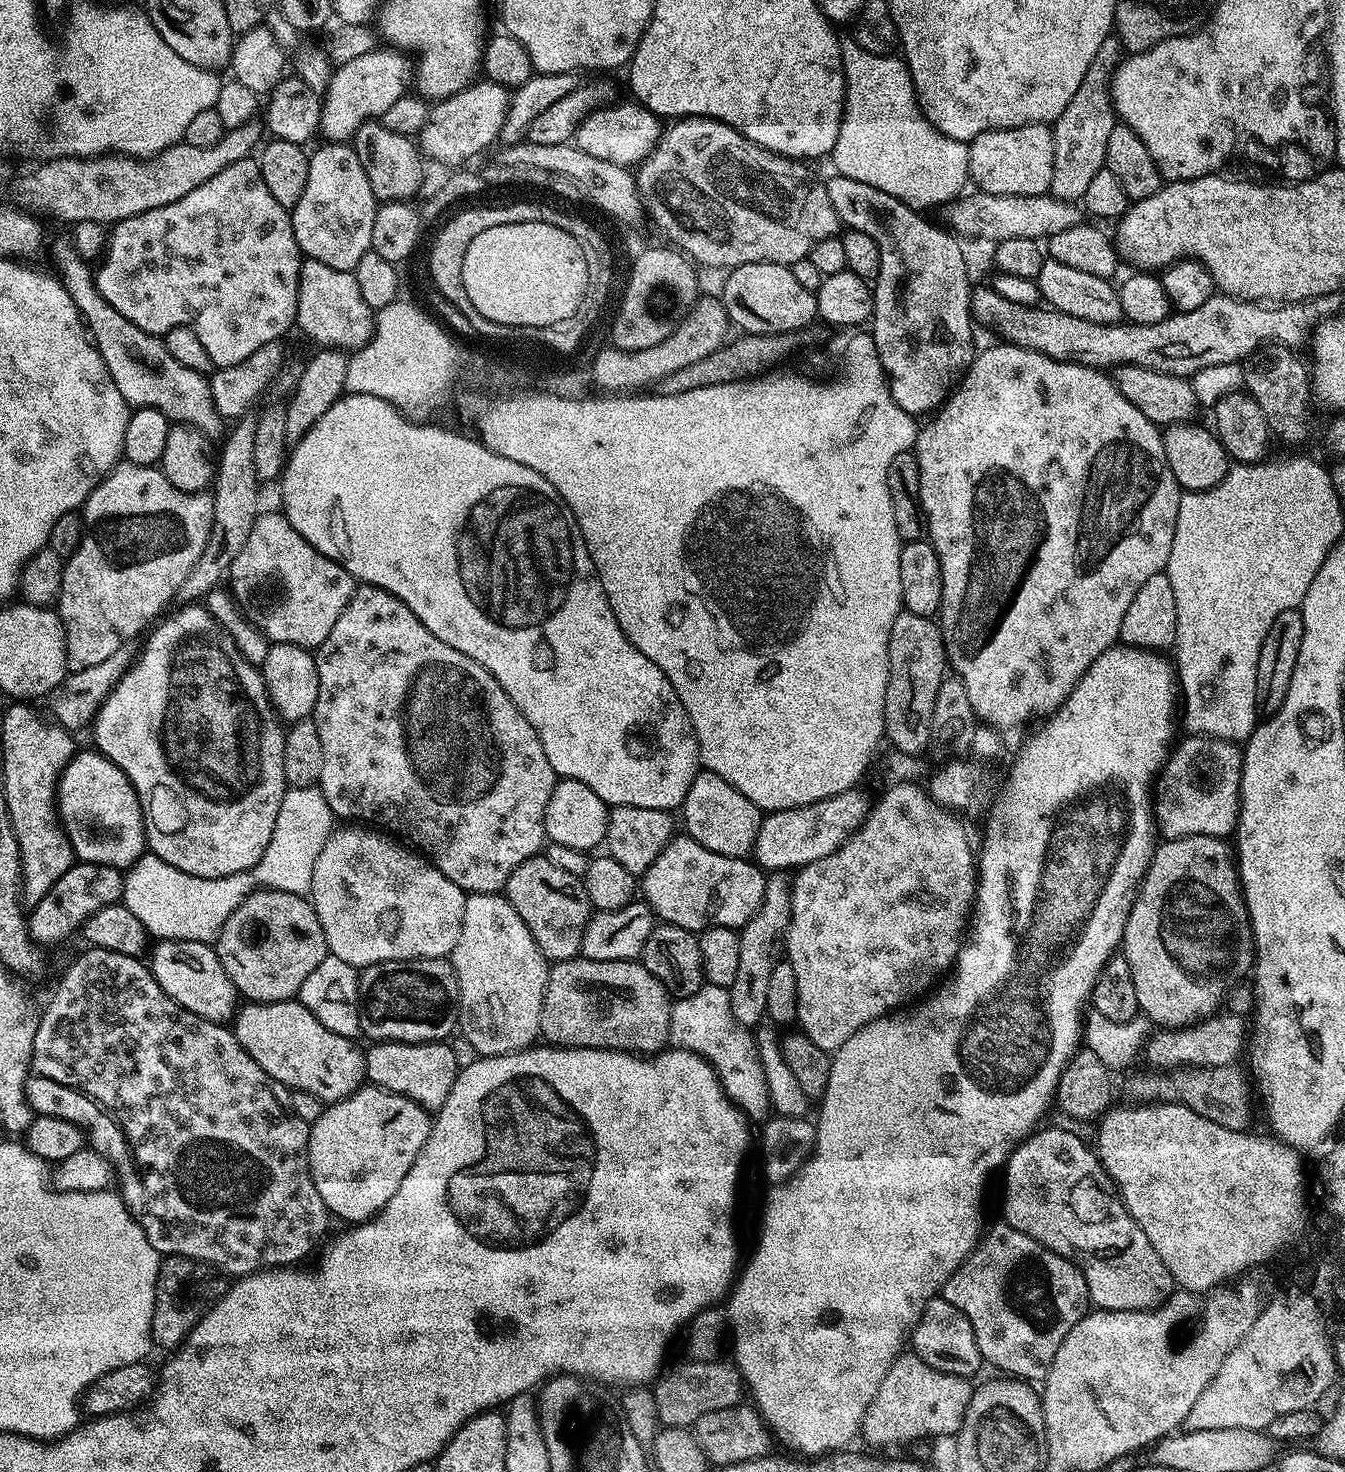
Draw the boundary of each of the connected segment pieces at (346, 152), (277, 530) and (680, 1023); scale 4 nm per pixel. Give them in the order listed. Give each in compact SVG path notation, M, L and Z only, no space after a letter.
M324 142L321 145L316 153L313 151L308 157L310 174L306 174L306 190L302 190L302 198L298 198L298 202L290 209L294 238L307 259L322 262L334 270L351 272L358 262L362 262L362 254L371 249L370 234L374 230L378 201L374 190L370 190L370 178L366 178L366 170L362 170L362 162L355 147L344 142Z
M265 511L257 516L254 522L254 530L250 530L250 538L246 538L246 546L242 546L242 554L238 554L238 558L234 558L230 573L230 581L232 580L232 584L230 583L231 591L237 601L246 609L247 615L251 617L256 626L260 628L272 644L293 644L299 648L315 650L319 648L322 642L326 642L326 638L330 635L330 630L334 630L334 622L338 622L338 614L342 614L342 610L346 610L350 598L356 593L357 581L353 580L351 574L337 560L326 558L317 548L310 546L310 542L306 542L306 538L302 538L302 534L298 534L298 530L294 530L294 526L290 526L288 517L284 515L283 511L267 512Z
M705 984L692 995L679 997L672 1006L670 1016L670 1034L668 1035L669 1045L674 1048L694 1052L711 1065L720 1080L725 1095L730 1102L744 1114L749 1120L757 1124L769 1119L770 1105L768 1101L767 1084L764 1078L763 1068L759 1060L756 1047L755 1035L734 1018L729 1008L728 989L716 987L713 984Z

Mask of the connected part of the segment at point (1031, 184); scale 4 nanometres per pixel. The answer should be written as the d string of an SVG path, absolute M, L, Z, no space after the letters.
M1047 124L990 130L968 144L968 174L971 183L986 194L1043 196L1052 187L1054 138Z

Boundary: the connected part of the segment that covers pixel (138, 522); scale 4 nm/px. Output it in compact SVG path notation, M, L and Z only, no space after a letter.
M109 472L102 483L84 501L82 519L84 522L84 537L74 550L74 554L64 561L62 590L58 601L60 620L64 623L69 672L87 670L90 666L98 666L98 662L106 662L106 658L110 658L110 654L114 654L114 650L125 647L129 642L132 642L128 640L134 639L140 631L143 633L149 626L155 625L161 614L169 607L167 604L172 599L175 601L179 597L182 582L186 582L190 570L194 570L198 558L202 558L202 550L206 550L206 542L210 538L212 497L204 492L183 492L174 486L170 486L170 482L166 484L140 484L140 480L116 480L116 476Z

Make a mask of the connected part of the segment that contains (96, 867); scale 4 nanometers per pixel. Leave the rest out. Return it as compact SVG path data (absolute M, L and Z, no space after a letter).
M73 863L72 868L66 870L66 874L62 874L62 878L50 886L50 890L46 890L44 897L31 905L27 913L28 929L38 944L56 944L75 932L77 935L99 908L121 903L123 894L124 872L121 869L105 864Z

